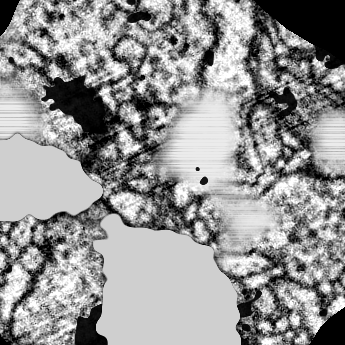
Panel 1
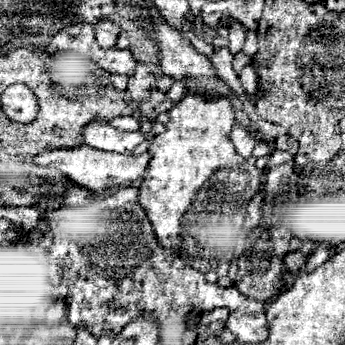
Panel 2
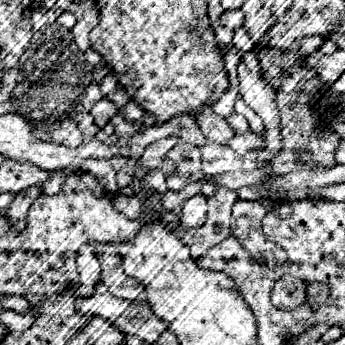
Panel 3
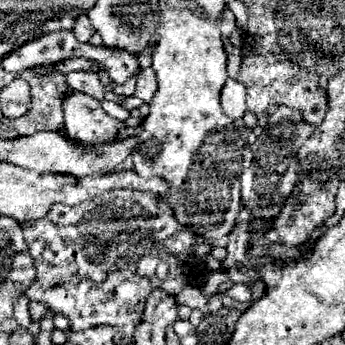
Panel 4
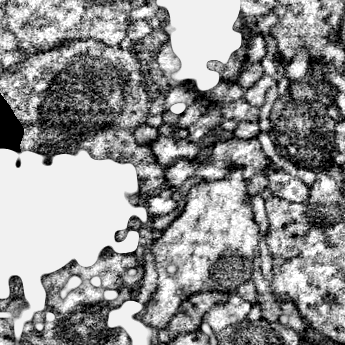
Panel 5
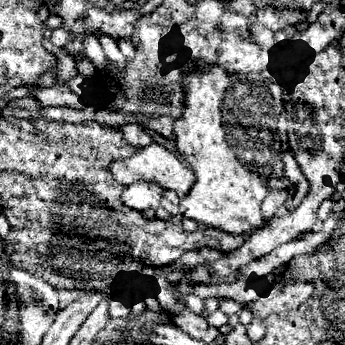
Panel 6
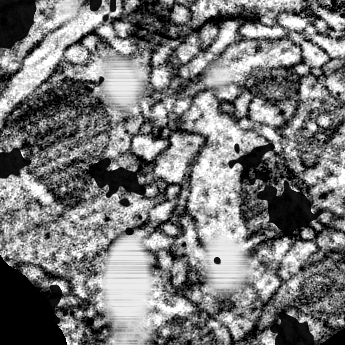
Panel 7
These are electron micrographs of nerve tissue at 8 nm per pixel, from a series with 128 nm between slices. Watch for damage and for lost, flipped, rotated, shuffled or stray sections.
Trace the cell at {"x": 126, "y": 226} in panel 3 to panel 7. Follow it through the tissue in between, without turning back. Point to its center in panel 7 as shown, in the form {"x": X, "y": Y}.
{"x": 328, "y": 145}

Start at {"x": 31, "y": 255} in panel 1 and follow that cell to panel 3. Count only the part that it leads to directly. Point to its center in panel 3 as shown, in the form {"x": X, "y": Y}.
{"x": 232, "y": 20}

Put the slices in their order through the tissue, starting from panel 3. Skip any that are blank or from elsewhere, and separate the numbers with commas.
3, 1, 5, 7, 6, 2, 4

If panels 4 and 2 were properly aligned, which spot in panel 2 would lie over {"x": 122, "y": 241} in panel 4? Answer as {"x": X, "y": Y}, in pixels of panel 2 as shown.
{"x": 120, "y": 254}

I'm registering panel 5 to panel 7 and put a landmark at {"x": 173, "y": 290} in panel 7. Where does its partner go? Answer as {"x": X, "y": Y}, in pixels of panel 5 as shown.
{"x": 112, "y": 282}

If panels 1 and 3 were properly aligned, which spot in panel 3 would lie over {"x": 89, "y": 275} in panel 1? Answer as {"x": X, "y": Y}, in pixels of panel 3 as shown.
{"x": 150, "y": 57}

